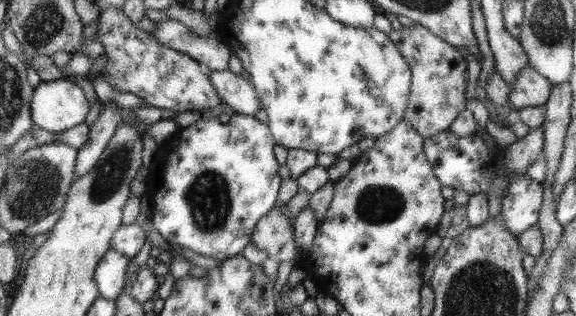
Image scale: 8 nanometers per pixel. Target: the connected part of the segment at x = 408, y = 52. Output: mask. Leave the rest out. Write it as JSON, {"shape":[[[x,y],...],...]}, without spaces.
{"shape":[[[417,23],[409,28],[392,30],[389,39],[395,43],[411,69],[410,95],[404,119],[425,139],[447,130],[457,115],[466,109],[468,70],[462,52]]]}

